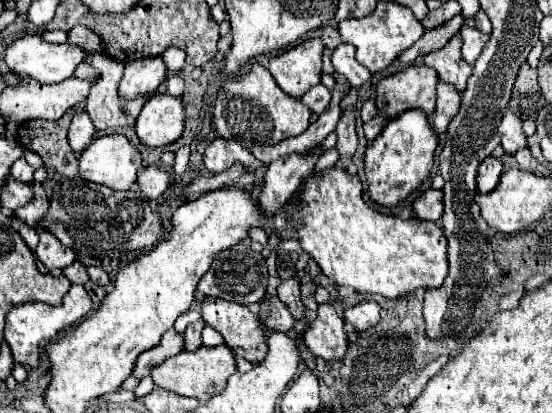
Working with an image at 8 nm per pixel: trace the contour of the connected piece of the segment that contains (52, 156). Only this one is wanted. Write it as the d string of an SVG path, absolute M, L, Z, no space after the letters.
M70 108L58 121L34 119L30 123L20 125L18 129L22 145L38 153L46 167L56 169L64 177L78 175L78 159L66 139L66 131L74 113L74 109Z

